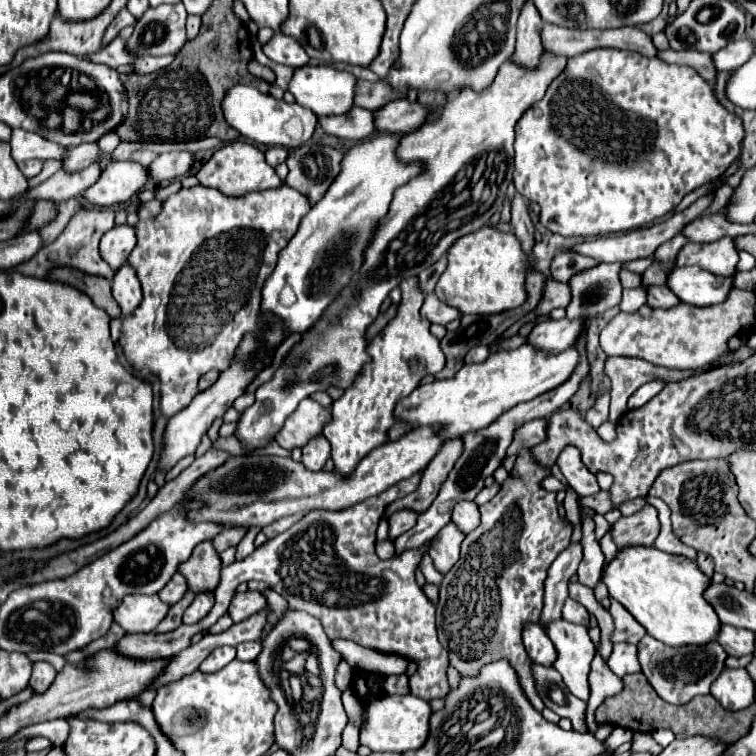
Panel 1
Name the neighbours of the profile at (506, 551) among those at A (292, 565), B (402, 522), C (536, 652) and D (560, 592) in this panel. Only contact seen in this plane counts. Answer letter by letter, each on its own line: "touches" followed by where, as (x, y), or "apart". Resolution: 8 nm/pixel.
A: touches (438, 637)
B: apart
C: touches (523, 642)
D: touches (546, 577)

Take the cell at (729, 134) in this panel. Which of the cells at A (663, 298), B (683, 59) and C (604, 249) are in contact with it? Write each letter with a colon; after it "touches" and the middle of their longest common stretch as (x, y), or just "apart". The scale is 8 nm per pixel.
A: apart
B: touches (688, 66)
C: touches (620, 232)

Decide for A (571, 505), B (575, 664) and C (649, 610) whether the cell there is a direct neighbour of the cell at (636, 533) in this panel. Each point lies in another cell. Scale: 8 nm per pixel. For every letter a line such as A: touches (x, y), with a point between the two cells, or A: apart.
A: apart
B: apart
C: touches (636, 545)

